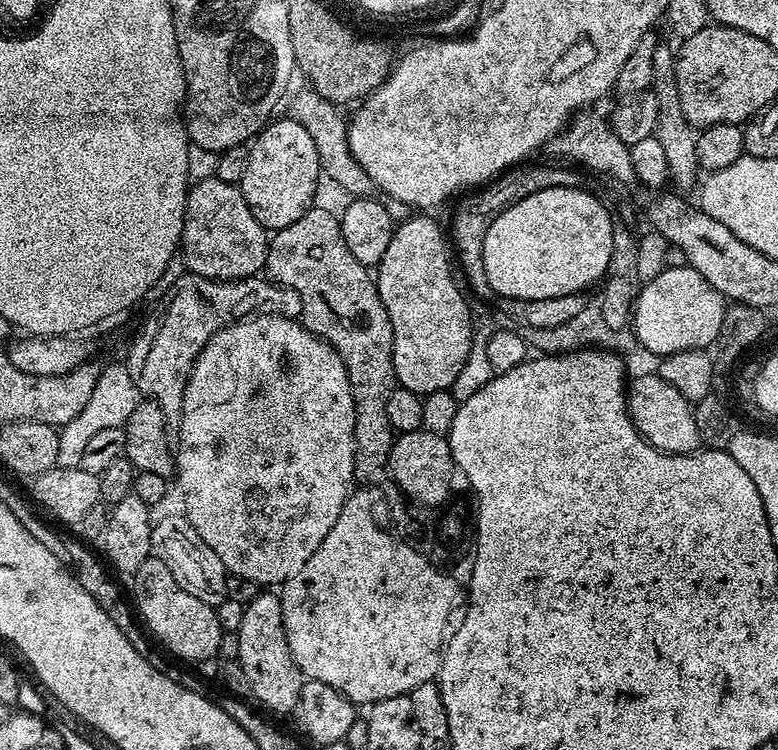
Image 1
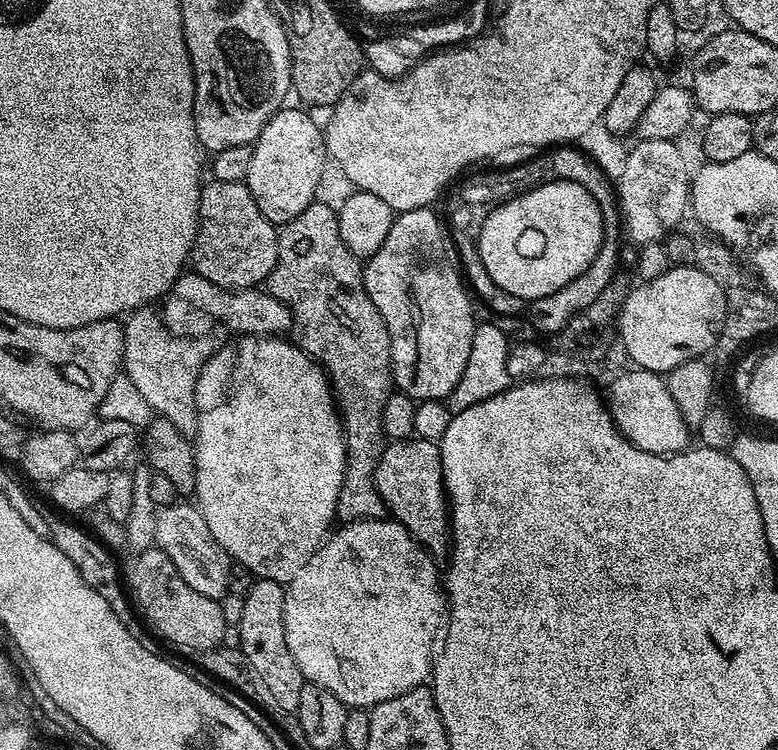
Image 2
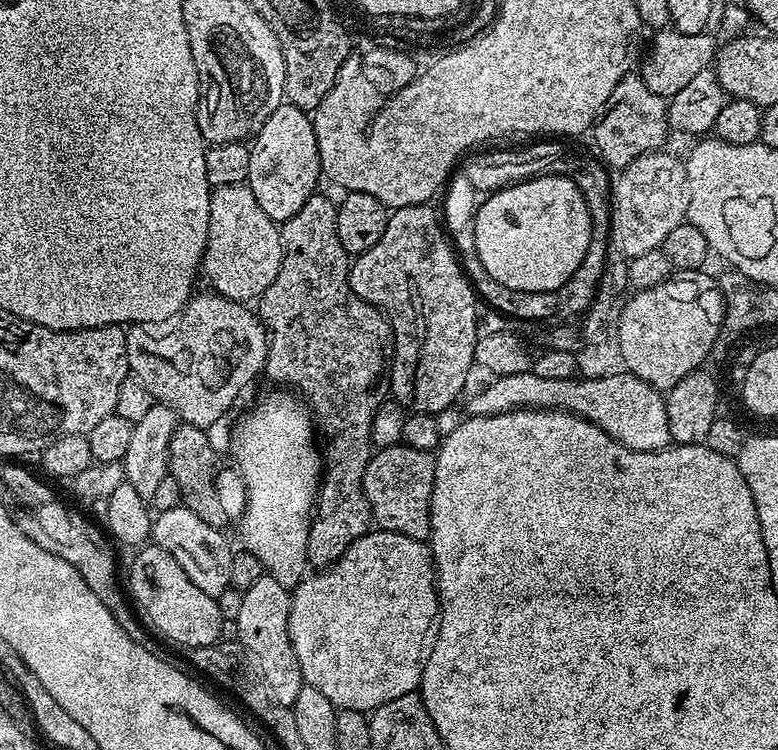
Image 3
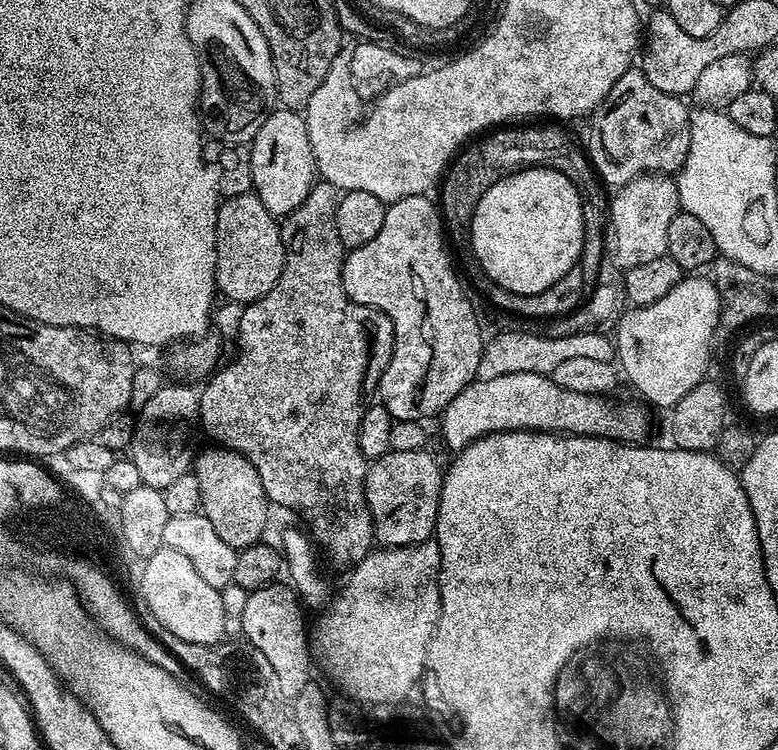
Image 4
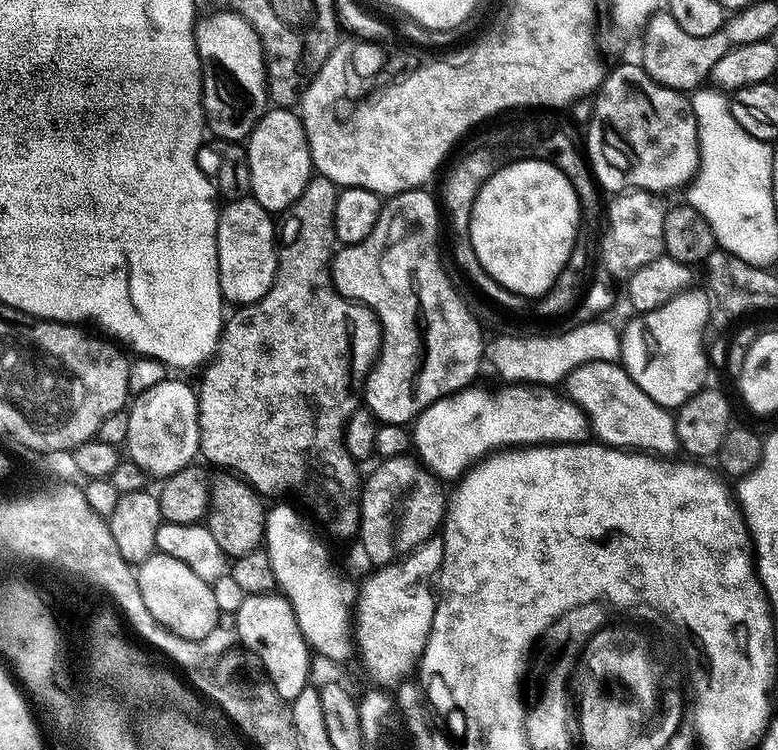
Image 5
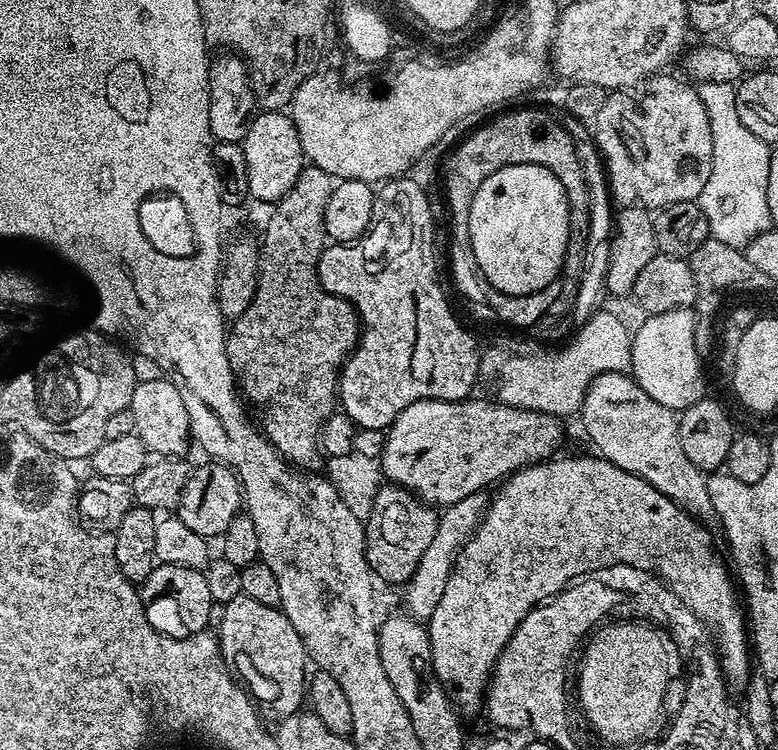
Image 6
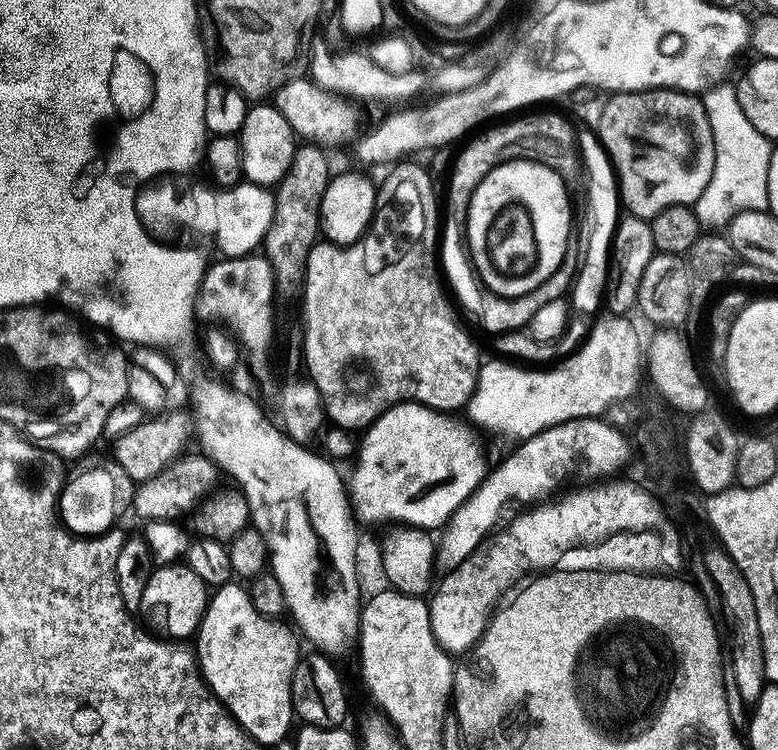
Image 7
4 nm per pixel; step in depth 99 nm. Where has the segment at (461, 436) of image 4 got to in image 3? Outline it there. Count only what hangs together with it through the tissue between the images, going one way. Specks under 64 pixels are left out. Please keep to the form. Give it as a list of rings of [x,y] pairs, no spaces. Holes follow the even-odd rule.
[[[531,370],[522,374],[510,374],[489,379],[489,384],[481,392],[476,392],[468,400],[468,416],[493,416],[510,412],[513,408],[550,408],[562,412],[573,412],[583,420],[589,420],[594,426],[603,428],[604,433],[614,438],[622,446],[635,452],[663,452],[672,444],[670,422],[664,405],[665,397],[661,389],[642,382],[642,378],[632,375],[631,372],[613,374],[609,377],[573,378],[538,378]]]

